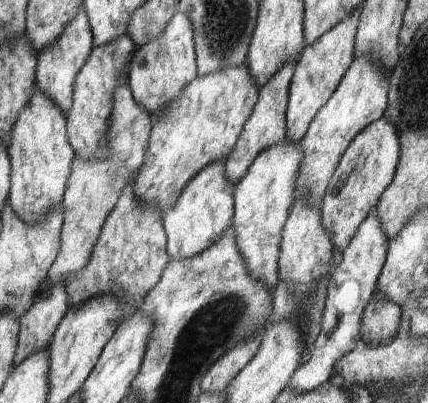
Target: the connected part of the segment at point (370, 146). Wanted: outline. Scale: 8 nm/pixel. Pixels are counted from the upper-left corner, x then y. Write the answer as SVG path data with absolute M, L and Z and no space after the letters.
M384 117L364 127L349 142L320 201L323 226L332 236L332 250L342 252L357 226L373 211L381 192L393 179L399 154L398 134Z

